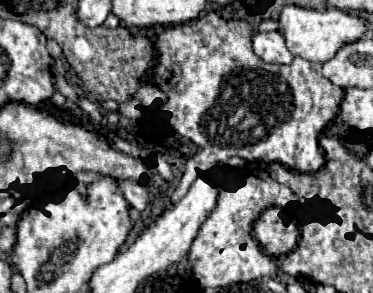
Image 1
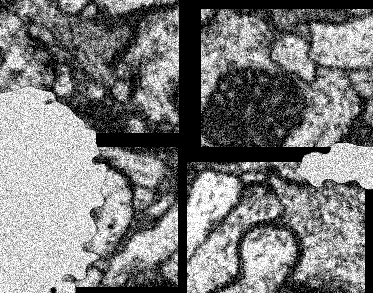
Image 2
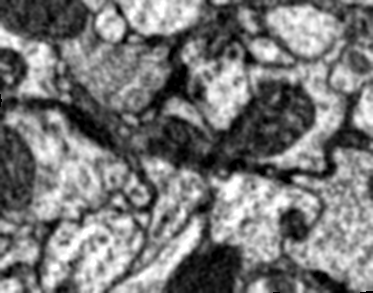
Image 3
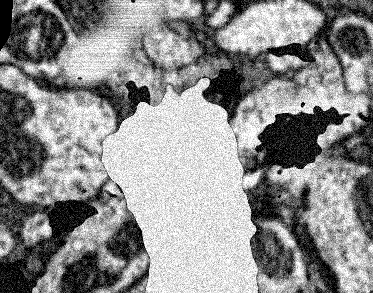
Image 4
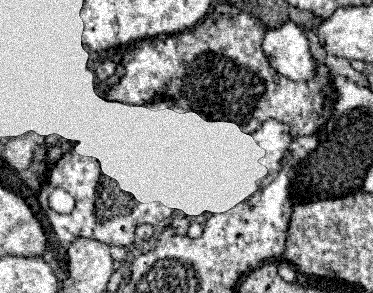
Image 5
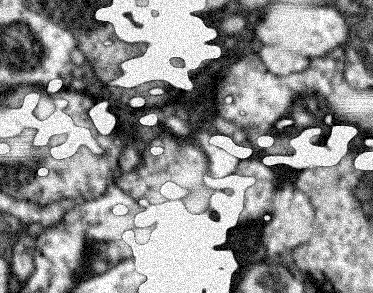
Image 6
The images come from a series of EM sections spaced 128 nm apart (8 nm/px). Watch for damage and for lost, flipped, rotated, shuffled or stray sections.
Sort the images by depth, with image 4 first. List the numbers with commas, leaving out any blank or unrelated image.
4, 6, 3, 1, 2, 5

